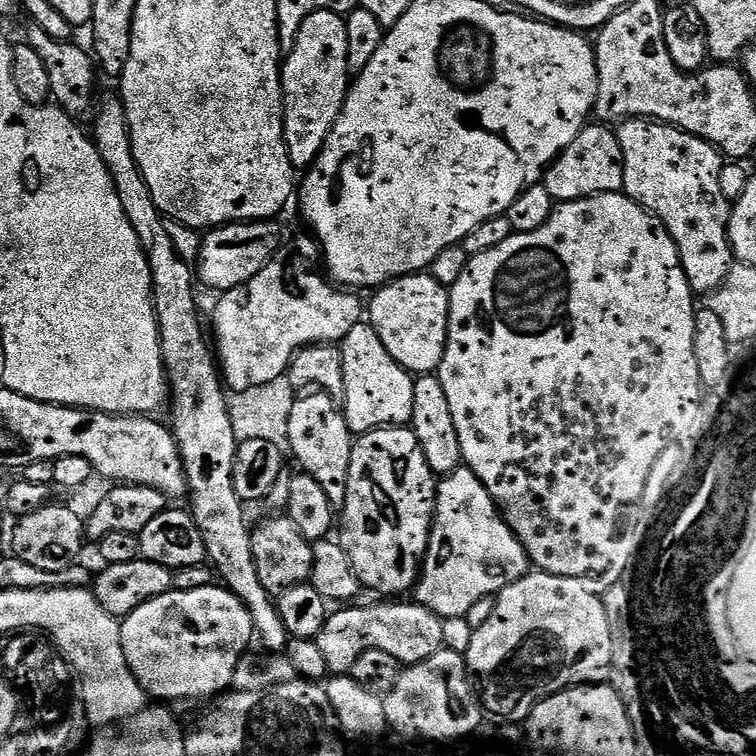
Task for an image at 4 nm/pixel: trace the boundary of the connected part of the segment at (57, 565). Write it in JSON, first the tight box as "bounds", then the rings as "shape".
{"bounds":[10,502,86,572],"shape":[[[49,502],[42,508],[23,513],[17,520],[20,521],[12,528],[10,552],[22,562],[30,562],[30,566],[38,566],[38,570],[57,572],[72,567],[81,559],[80,551],[86,545],[86,524],[74,509]]]}

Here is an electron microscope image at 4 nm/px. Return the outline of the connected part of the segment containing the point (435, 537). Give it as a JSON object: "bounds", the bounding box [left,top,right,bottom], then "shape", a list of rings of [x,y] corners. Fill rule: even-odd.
{"bounds":[414,466,530,616],"shape":[[[457,466],[439,481],[436,493],[436,513],[432,533],[420,569],[420,579],[414,589],[415,603],[428,608],[435,616],[467,616],[470,606],[483,596],[498,594],[508,584],[522,579],[530,568],[530,555],[520,536],[502,515],[487,485],[468,466]]]}

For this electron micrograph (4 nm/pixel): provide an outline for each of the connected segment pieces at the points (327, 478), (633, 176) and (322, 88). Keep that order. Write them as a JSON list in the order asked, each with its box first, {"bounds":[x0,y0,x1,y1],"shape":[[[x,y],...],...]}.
[{"bounds":[286,390,354,509],"shape":[[[304,390],[294,402],[286,427],[288,447],[304,463],[330,498],[333,509],[343,509],[350,482],[350,458],[354,443],[353,429],[348,427],[337,397],[325,390]]]},{"bounds":[619,118,734,293],"shape":[[[633,118],[619,125],[620,145],[624,150],[624,169],[626,182],[624,192],[638,203],[650,206],[651,211],[668,225],[671,233],[680,245],[680,255],[684,268],[688,271],[688,280],[697,293],[715,293],[723,286],[734,267],[734,251],[728,227],[732,217],[730,196],[724,193],[725,157],[719,148],[701,136],[695,136],[676,128],[672,124],[661,124],[655,120]]]},{"bounds":[280,10,350,168],"shape":[[[325,10],[310,14],[302,22],[292,49],[282,60],[280,85],[284,95],[284,141],[292,167],[311,168],[330,130],[336,125],[350,87],[346,62],[346,19]]]}]

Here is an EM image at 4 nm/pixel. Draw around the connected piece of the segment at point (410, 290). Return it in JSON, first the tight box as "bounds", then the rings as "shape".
{"bounds":[366,271,449,374],"shape":[[[427,271],[409,272],[375,289],[366,316],[393,358],[413,374],[439,369],[448,341],[449,289]]]}

